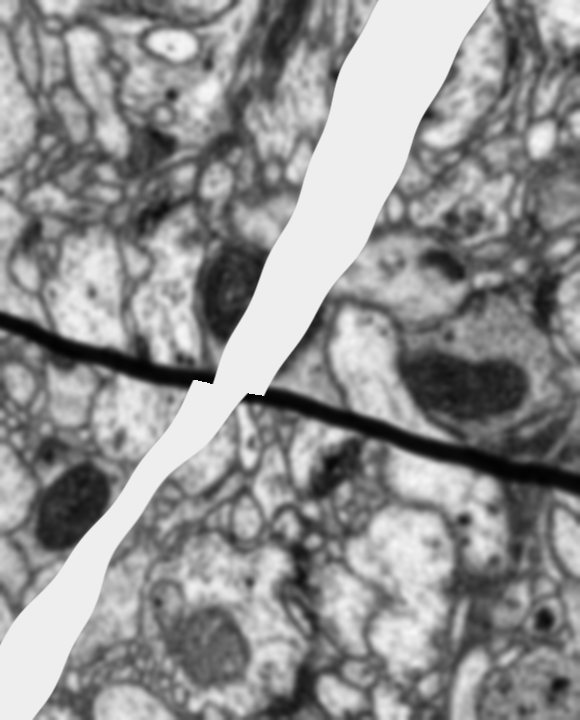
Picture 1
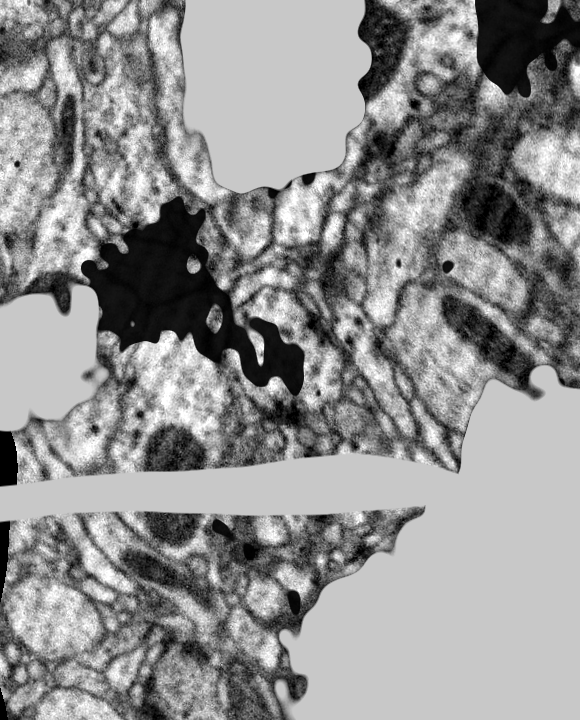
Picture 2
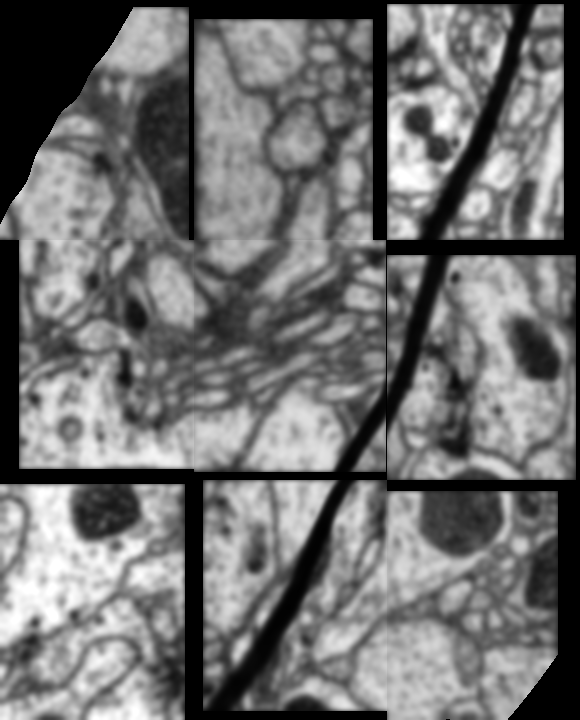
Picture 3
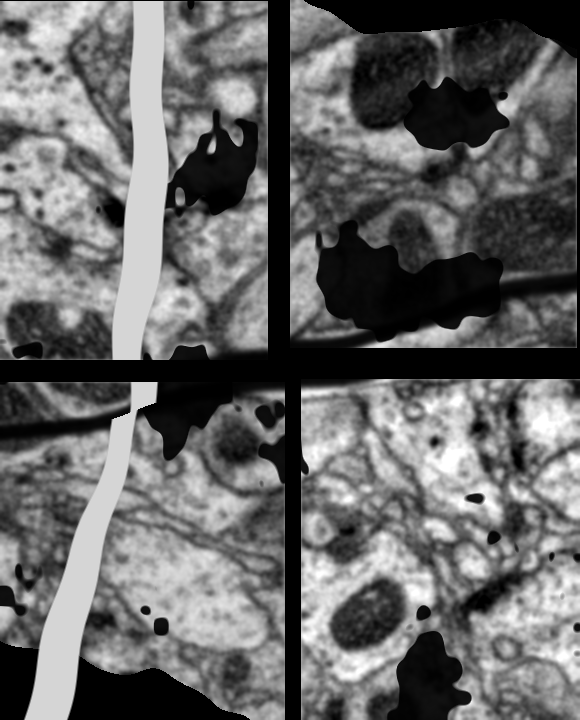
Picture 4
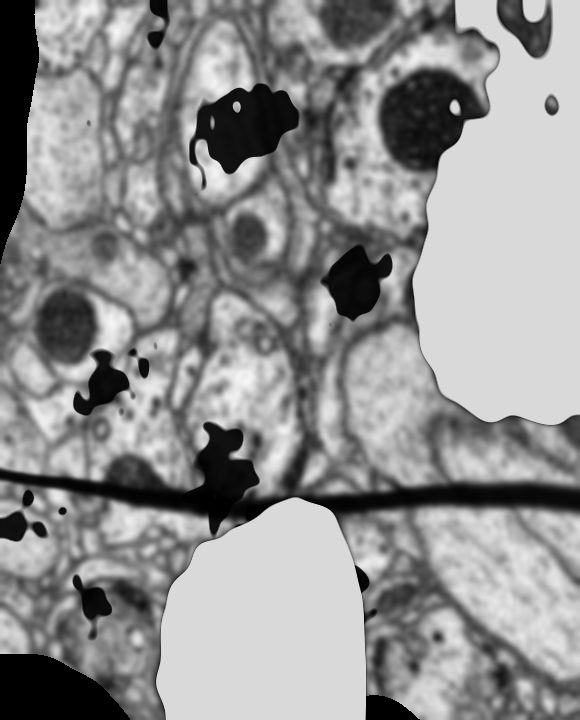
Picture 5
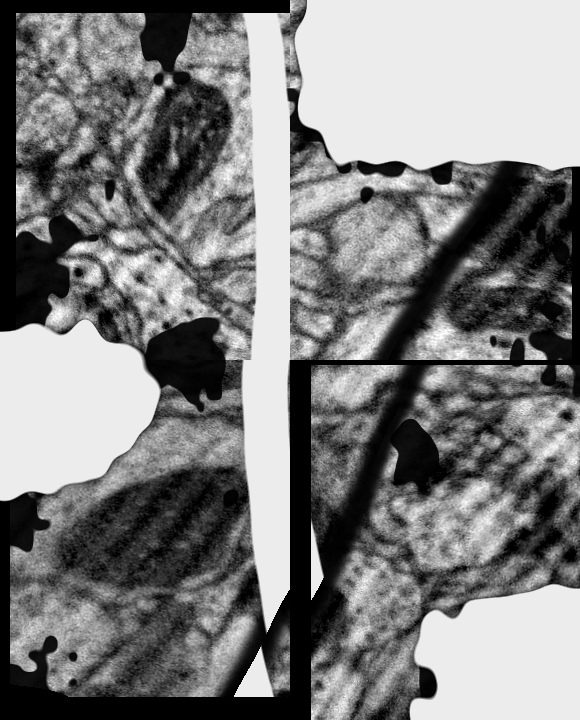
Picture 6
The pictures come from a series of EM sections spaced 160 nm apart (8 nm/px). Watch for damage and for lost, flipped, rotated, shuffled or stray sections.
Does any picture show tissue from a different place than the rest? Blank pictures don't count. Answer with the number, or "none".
none

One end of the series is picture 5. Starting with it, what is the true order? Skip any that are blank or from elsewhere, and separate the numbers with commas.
5, 2, 3, 6, 4, 1

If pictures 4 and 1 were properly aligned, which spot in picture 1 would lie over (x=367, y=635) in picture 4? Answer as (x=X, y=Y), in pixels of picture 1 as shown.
(x=131, y=442)

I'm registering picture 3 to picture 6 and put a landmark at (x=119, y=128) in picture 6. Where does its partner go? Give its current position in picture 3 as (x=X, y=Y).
(x=543, y=275)

